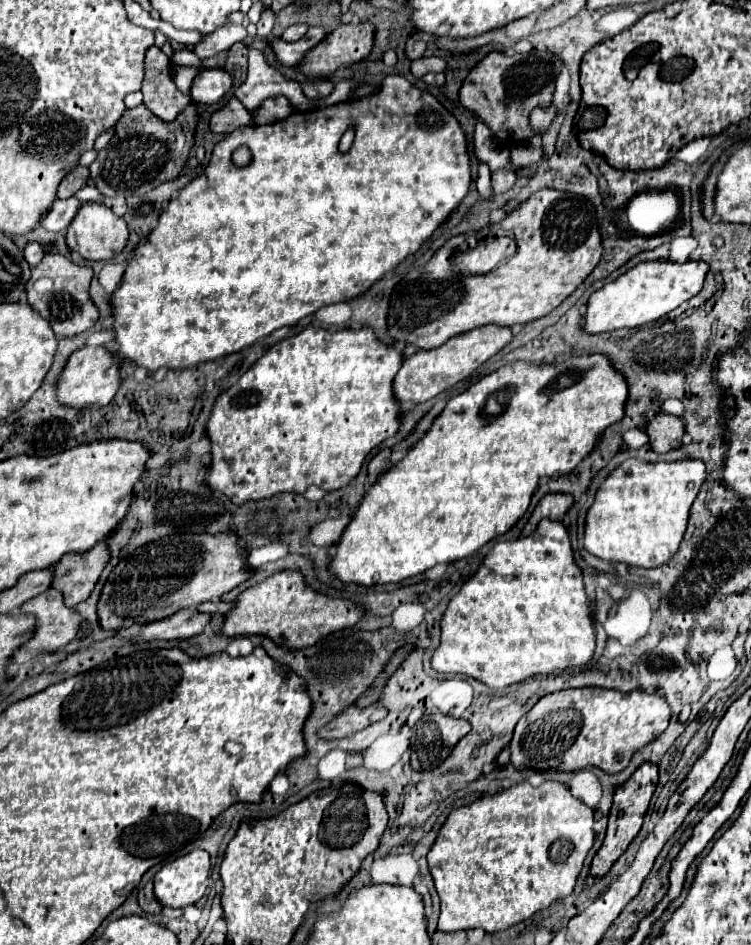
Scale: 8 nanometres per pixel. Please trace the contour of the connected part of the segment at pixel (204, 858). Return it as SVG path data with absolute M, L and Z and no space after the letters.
M203 849L169 861L155 875L155 895L161 905L187 907L197 903L207 889L211 855Z

